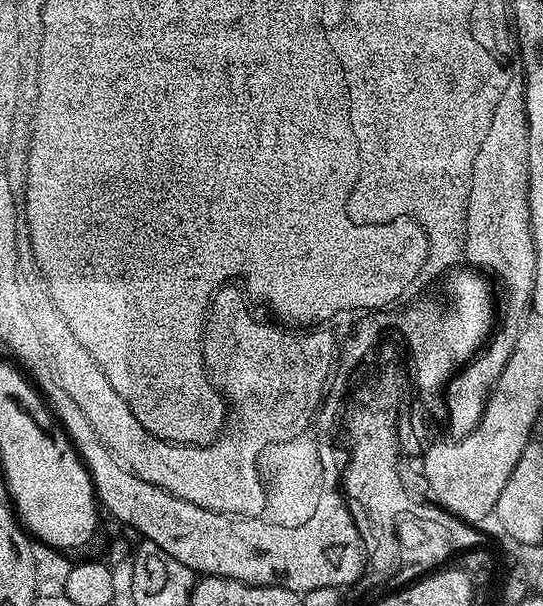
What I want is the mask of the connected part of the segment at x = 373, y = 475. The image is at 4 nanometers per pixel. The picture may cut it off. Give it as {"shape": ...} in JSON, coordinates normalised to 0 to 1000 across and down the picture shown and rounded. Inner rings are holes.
{"shape":[[[705,573],[705,579],[698,579],[698,592],[691,592],[691,619],[676,619],[676,625],[669,625],[669,639],[661,639],[661,645],[654,645],[654,665],[646,665],[646,686],[650,686],[646,713],[637,719],[646,731],[646,759],[641,764],[637,759],[639,779],[632,784],[632,797],[628,795],[630,809],[646,828],[646,850],[654,855],[654,865],[661,868],[661,878],[672,886],[681,884],[681,894],[685,889],[692,896],[691,904],[685,908],[681,904],[681,917],[700,922],[722,919],[720,932],[716,929],[716,962],[722,962],[722,970],[727,972],[740,970],[744,965],[814,937],[821,931],[816,927],[829,916],[843,917],[866,904],[880,904],[886,896],[880,868],[840,856],[831,845],[818,843],[799,828],[762,825],[748,820],[742,810],[737,810],[735,792],[727,789],[726,779],[726,710],[735,703],[727,695],[727,658],[735,652],[735,632],[742,632],[742,612],[735,612],[735,599],[727,599],[727,586],[720,586],[720,579],[713,579],[713,573]],[[709,833],[727,833],[729,837],[729,840],[716,842],[711,853]]]}

